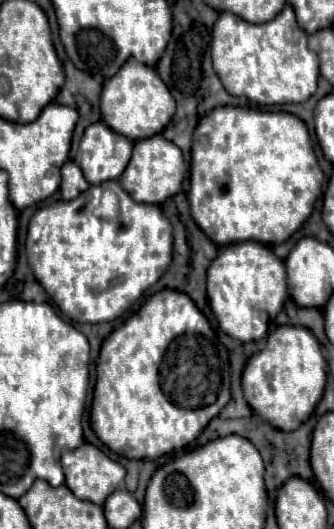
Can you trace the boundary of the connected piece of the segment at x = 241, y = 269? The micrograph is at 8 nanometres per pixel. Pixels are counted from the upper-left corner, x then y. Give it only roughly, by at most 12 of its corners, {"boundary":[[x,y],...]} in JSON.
{"boundary":[[257,241],[207,271],[219,327],[257,341],[285,303],[285,263]]}

